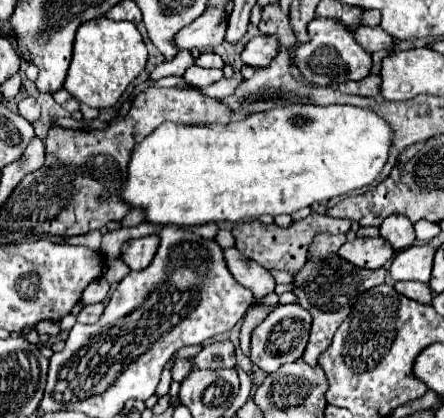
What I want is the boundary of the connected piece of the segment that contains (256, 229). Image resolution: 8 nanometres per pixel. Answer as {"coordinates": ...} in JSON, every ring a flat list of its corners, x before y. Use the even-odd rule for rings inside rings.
{"coordinates":[[312,212,308,218,292,222,290,228,280,228,276,224,266,226,260,220,254,220,254,222,236,224,232,234,236,238,236,248,242,254,246,254,246,258,252,258,266,270,284,270,284,272,296,274,306,264,310,242,314,240,314,234,318,234,318,230,326,230,328,234,346,234,350,230,350,220,336,220,336,218]]}

